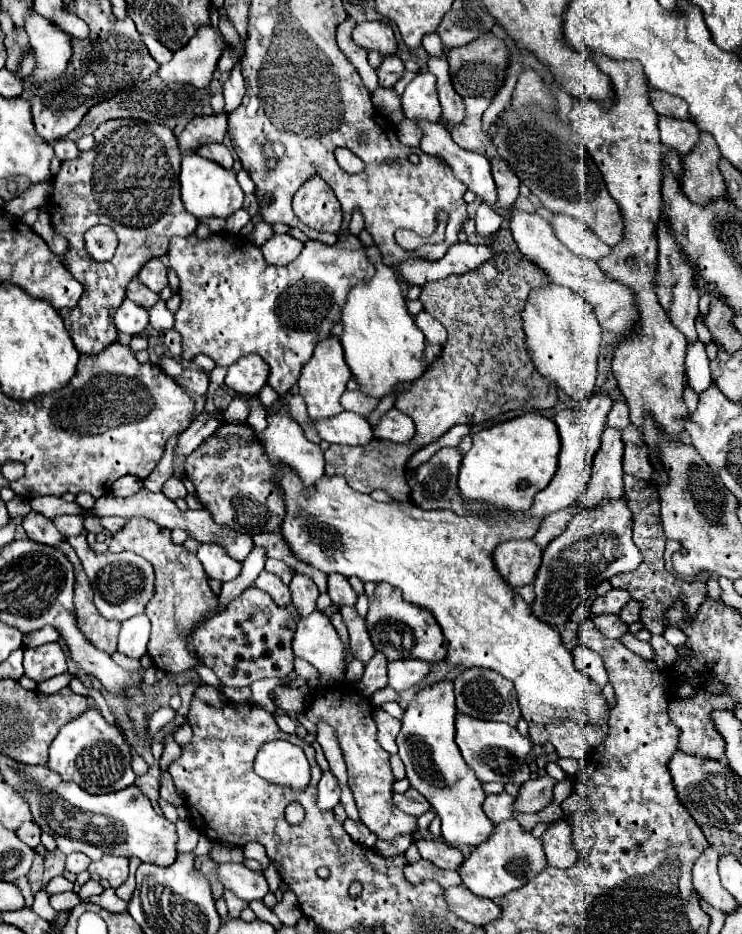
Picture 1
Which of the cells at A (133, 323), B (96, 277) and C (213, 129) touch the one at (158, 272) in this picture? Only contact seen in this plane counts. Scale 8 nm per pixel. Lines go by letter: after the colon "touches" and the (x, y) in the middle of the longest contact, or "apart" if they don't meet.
A: apart
B: touches (150, 260)
C: apart

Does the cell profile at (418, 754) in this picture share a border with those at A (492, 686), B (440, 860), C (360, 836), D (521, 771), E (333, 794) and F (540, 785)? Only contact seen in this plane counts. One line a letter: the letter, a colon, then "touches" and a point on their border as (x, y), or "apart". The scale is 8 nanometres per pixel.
A: touches (454, 696)
B: touches (448, 843)
C: apart
D: touches (461, 752)
E: apart
F: apart

